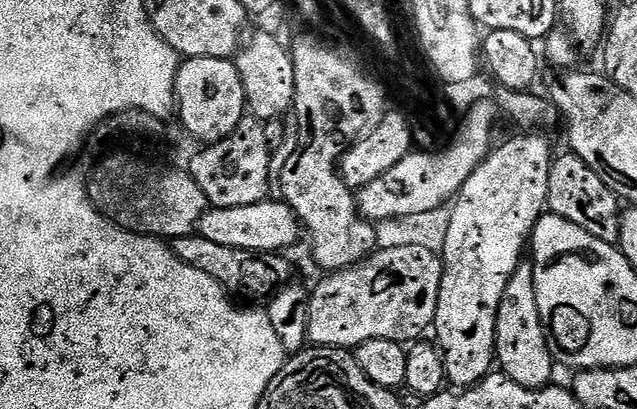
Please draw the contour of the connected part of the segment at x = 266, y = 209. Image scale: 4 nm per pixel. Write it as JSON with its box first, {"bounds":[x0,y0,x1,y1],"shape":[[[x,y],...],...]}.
{"bounds":[198,199,302,255],"shape":[[[265,199],[250,207],[232,207],[230,209],[209,208],[198,226],[199,236],[210,239],[222,247],[234,247],[261,255],[276,255],[280,249],[288,249],[299,237],[302,237],[300,220],[283,200]]]}

